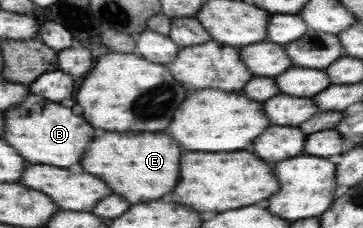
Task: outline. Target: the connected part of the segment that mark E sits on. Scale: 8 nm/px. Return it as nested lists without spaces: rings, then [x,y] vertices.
[[[106,131],[102,137],[94,139],[84,171],[92,175],[102,175],[114,193],[122,195],[130,203],[146,203],[170,193],[178,181],[178,163],[180,163],[180,145],[166,133],[116,133]]]

